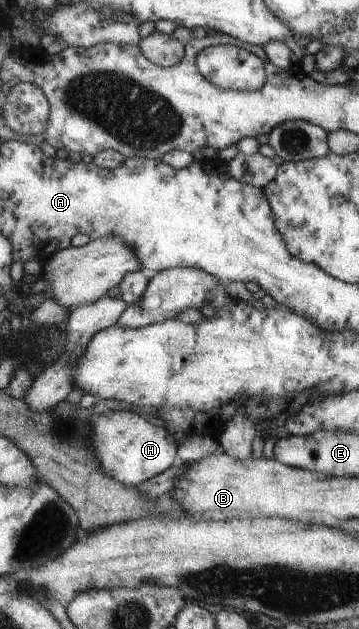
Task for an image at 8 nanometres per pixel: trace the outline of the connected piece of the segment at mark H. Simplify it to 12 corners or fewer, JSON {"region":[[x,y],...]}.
{"region":[[137,409],[93,418],[93,450],[128,486],[178,461],[173,432]]}

